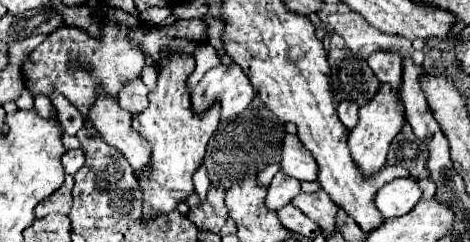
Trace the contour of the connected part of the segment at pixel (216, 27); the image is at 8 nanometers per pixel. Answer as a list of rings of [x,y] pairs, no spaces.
[[[206,16],[202,18],[202,20],[208,25],[208,43],[216,49],[218,56],[221,59],[221,63],[224,65],[234,63],[232,59],[226,55],[226,50],[221,39],[225,29],[224,23],[220,19],[211,16]]]

